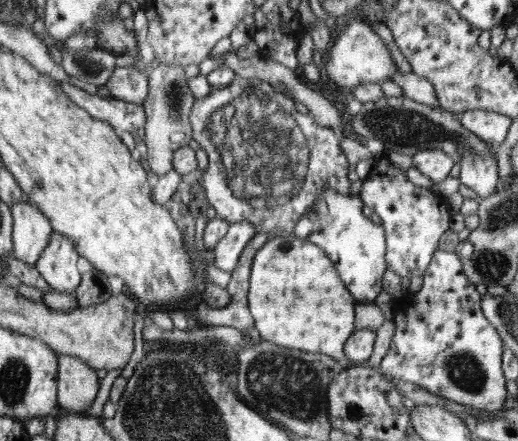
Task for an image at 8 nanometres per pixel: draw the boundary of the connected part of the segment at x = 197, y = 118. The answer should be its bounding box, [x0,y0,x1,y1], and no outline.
[190,74,352,236]

